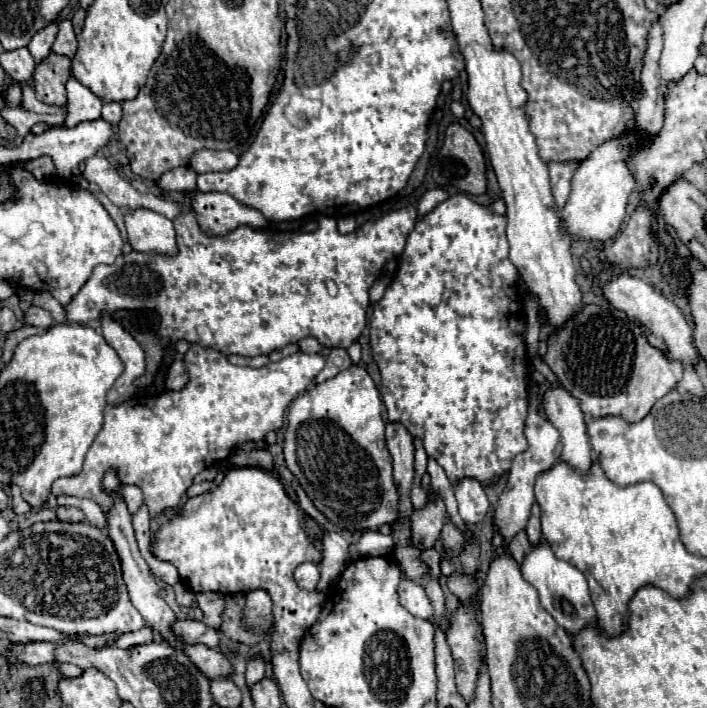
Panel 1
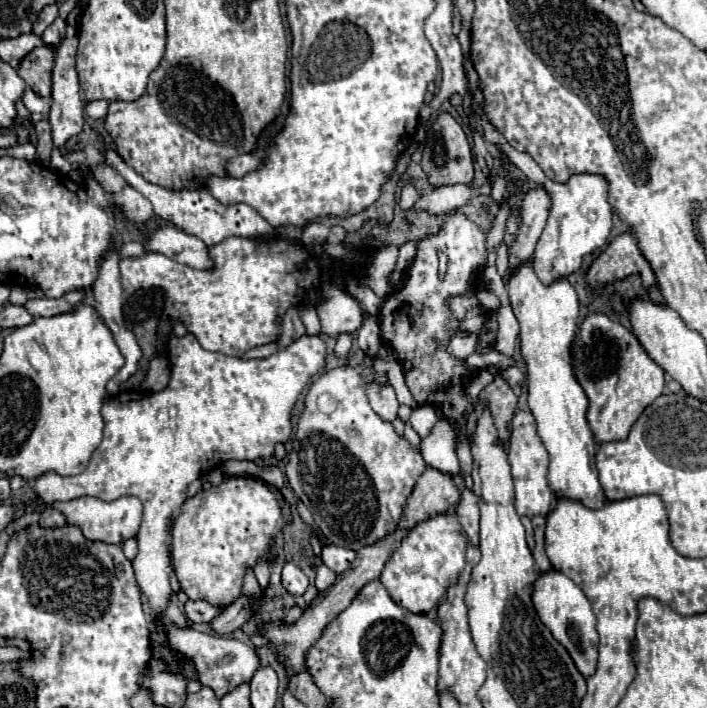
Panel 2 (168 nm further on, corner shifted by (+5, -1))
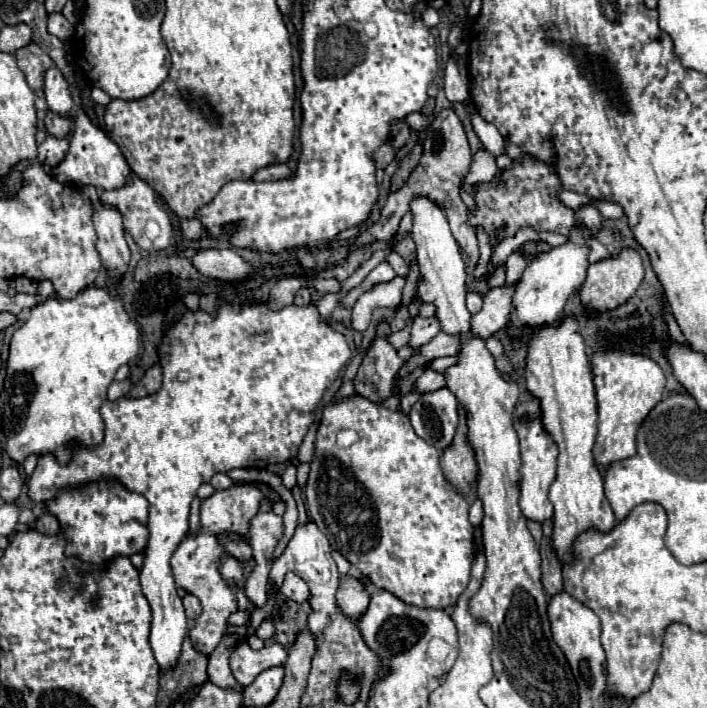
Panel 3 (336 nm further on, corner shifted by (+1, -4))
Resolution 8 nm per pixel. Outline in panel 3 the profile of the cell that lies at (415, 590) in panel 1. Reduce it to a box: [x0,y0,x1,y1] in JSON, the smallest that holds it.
[305,393,475,609]

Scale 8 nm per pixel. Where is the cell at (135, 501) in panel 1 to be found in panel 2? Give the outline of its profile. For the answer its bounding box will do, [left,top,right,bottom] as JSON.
[53,496,141,544]

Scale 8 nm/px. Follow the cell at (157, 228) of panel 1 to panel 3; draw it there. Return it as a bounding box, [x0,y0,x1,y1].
[191,249,253,281]

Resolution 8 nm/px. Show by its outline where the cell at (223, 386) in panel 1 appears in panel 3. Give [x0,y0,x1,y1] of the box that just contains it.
[29,303,351,669]

